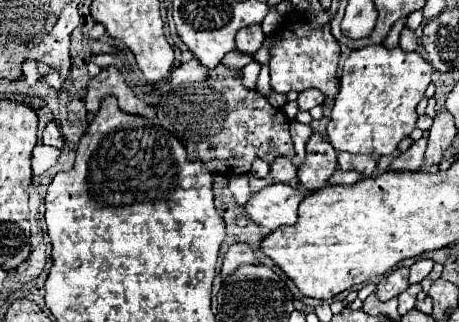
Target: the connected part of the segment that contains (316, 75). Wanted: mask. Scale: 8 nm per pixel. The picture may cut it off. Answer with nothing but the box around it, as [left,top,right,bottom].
[271,17,339,105]

